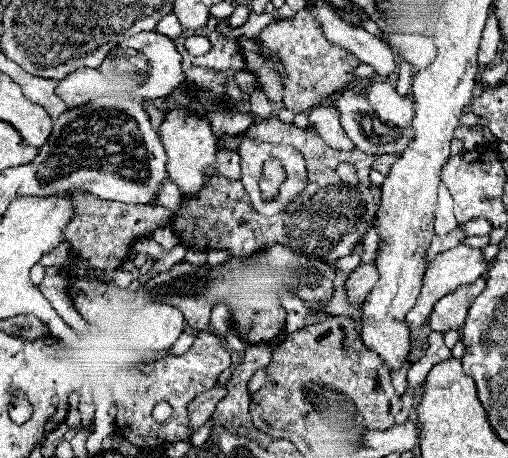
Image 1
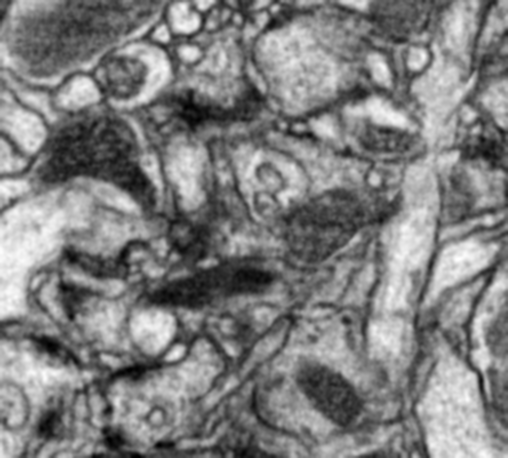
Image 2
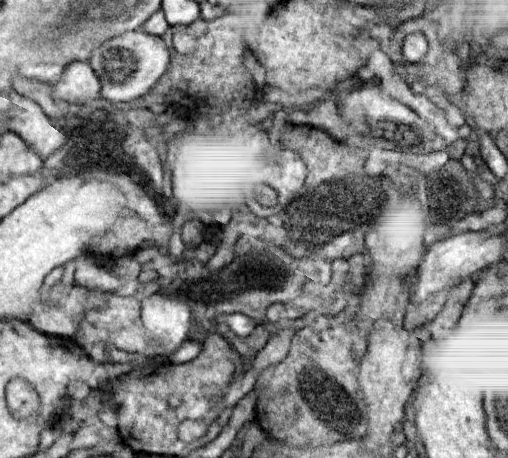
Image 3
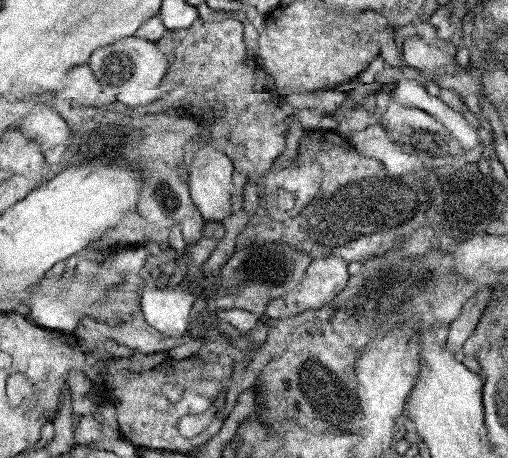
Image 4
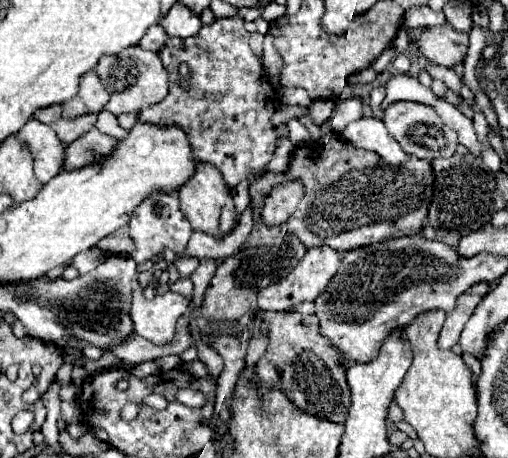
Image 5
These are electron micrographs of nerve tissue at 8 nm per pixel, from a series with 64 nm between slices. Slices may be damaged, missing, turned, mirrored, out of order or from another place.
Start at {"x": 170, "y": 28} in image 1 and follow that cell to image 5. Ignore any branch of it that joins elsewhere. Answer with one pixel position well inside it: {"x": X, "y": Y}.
{"x": 156, "y": 37}

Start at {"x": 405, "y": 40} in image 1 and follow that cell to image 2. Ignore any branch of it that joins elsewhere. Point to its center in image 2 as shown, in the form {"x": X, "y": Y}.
{"x": 417, "y": 58}

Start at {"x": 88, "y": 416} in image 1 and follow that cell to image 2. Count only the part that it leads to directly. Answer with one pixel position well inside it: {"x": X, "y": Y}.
{"x": 80, "y": 410}

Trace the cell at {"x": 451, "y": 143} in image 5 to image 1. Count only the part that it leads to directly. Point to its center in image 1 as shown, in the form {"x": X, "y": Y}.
{"x": 378, "y": 120}

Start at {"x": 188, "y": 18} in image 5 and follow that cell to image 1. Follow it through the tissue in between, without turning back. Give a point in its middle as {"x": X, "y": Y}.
{"x": 193, "y": 14}

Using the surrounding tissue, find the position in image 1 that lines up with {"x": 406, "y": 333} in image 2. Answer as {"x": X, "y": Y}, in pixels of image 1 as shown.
{"x": 401, "y": 340}

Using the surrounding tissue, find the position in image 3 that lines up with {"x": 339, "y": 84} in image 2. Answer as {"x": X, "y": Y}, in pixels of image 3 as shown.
{"x": 336, "y": 73}

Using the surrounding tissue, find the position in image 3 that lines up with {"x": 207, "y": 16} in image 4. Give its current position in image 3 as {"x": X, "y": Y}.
{"x": 208, "y": 11}

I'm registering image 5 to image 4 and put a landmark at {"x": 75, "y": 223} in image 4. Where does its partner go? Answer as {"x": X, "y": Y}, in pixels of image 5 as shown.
{"x": 63, "y": 233}

